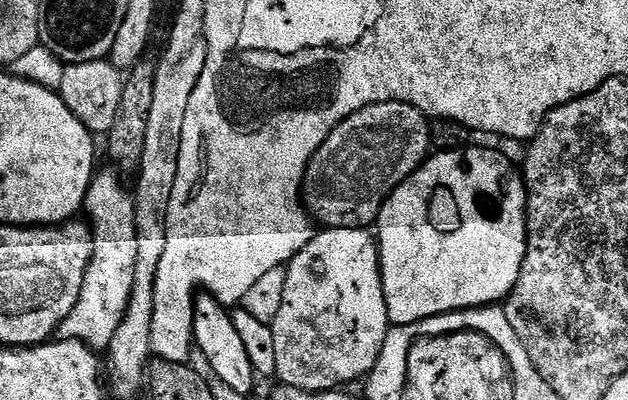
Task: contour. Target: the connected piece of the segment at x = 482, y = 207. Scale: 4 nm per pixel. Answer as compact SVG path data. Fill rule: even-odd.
M467 146L433 153L401 186L394 188L392 195L382 204L380 217L374 223L374 234L380 248L380 275L384 285L384 299L388 309L388 321L392 326L414 324L455 310L471 310L478 306L503 303L518 280L518 272L522 272L522 260L526 256L528 243L528 193L521 171L517 167L515 170L511 160L496 150L487 150L484 146Z

